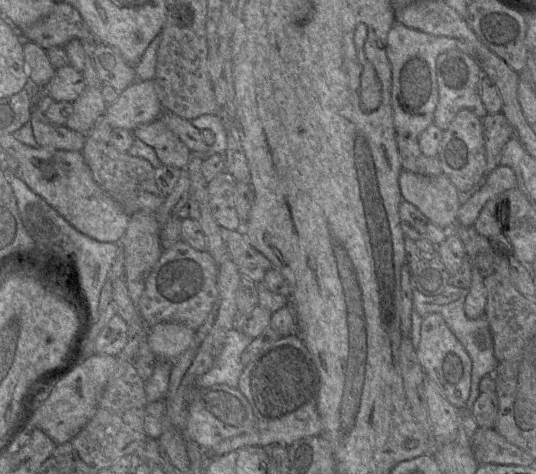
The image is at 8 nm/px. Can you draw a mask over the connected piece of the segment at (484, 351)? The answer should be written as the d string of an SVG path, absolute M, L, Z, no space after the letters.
M448 283L445 289L437 295L424 295L416 288L413 291L413 310L422 316L422 318L432 313L440 314L449 329L469 354L472 361L471 388L465 407L471 411L474 402L480 394L480 380L487 375L493 375L499 363L494 356L492 336L485 313L477 319L469 319L464 313L464 301L468 293L468 288L458 288L451 283Z

